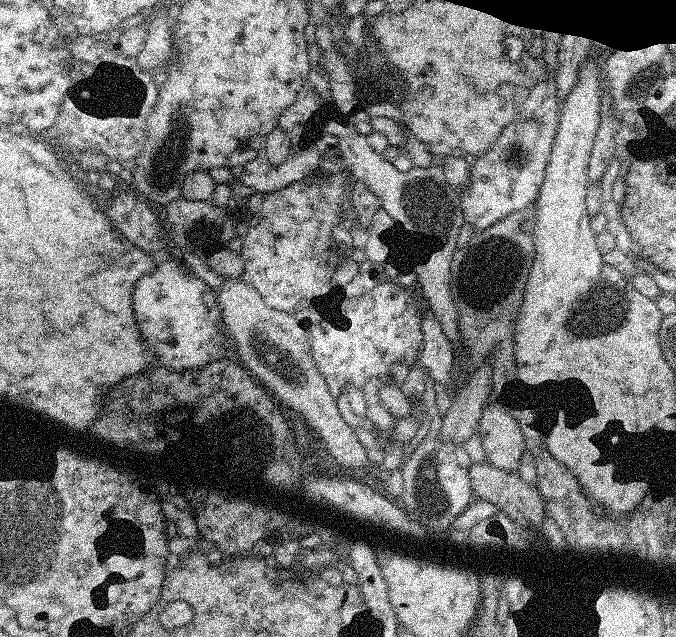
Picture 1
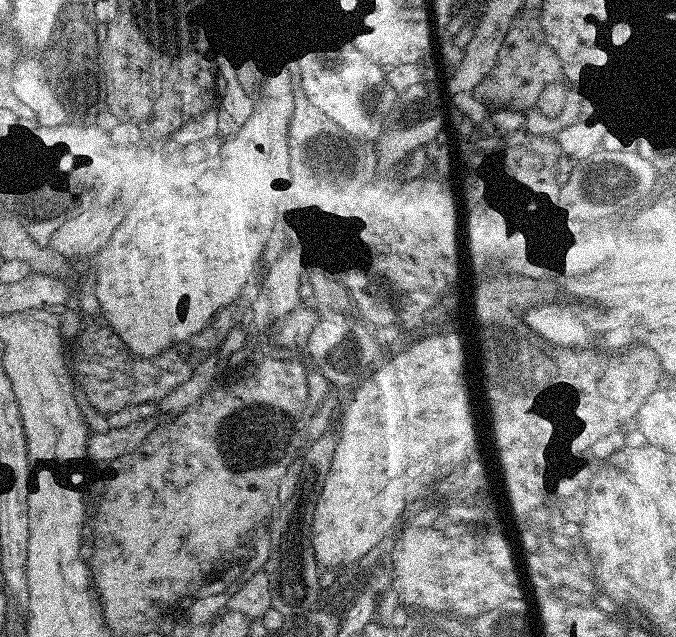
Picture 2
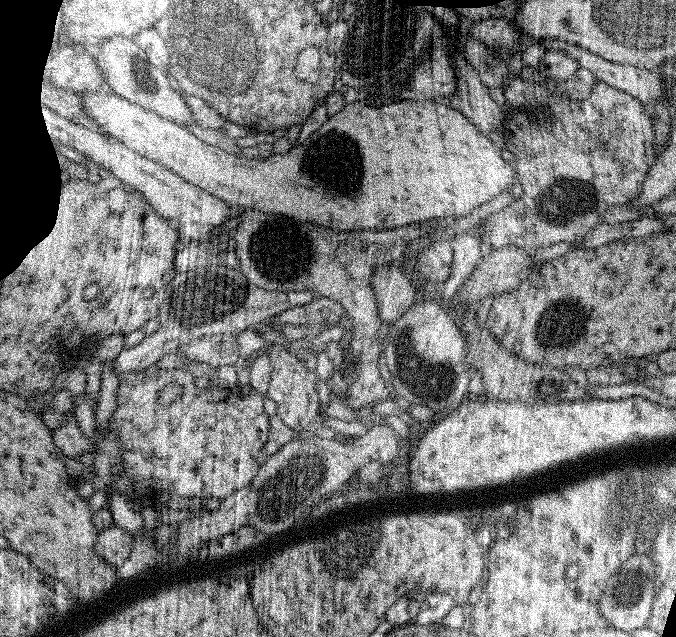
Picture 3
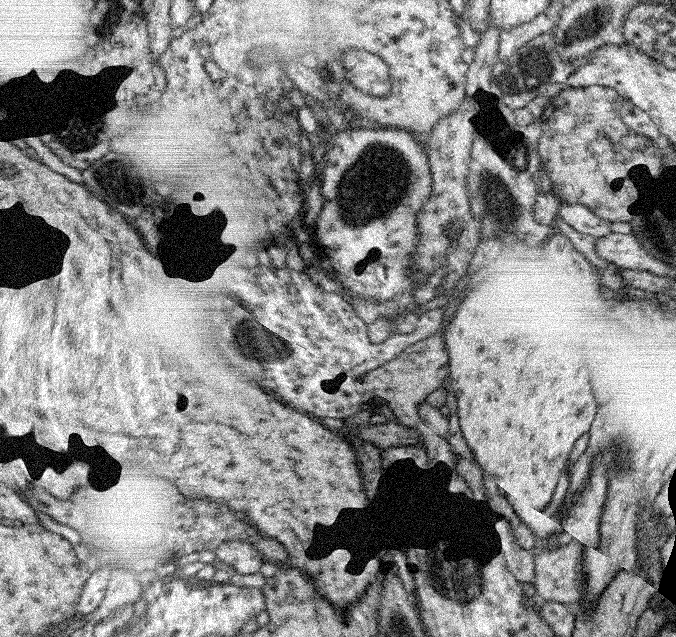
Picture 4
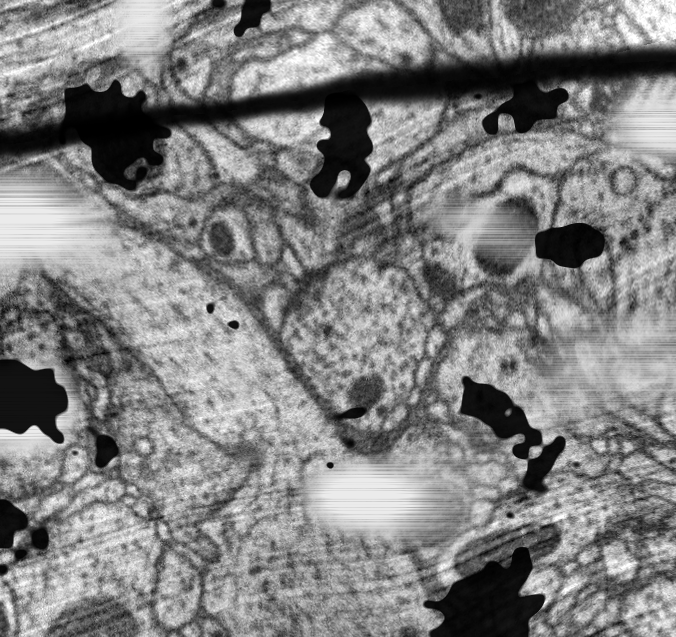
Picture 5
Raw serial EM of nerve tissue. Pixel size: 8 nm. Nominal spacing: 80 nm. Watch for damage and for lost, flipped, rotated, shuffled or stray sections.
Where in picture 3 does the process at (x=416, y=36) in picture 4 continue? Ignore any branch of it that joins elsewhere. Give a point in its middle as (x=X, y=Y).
(x=65, y=239)

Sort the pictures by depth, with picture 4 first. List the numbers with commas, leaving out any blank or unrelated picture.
4, 5, 2, 1, 3

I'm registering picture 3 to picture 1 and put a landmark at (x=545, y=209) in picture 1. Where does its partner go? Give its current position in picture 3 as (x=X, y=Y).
(x=237, y=195)

